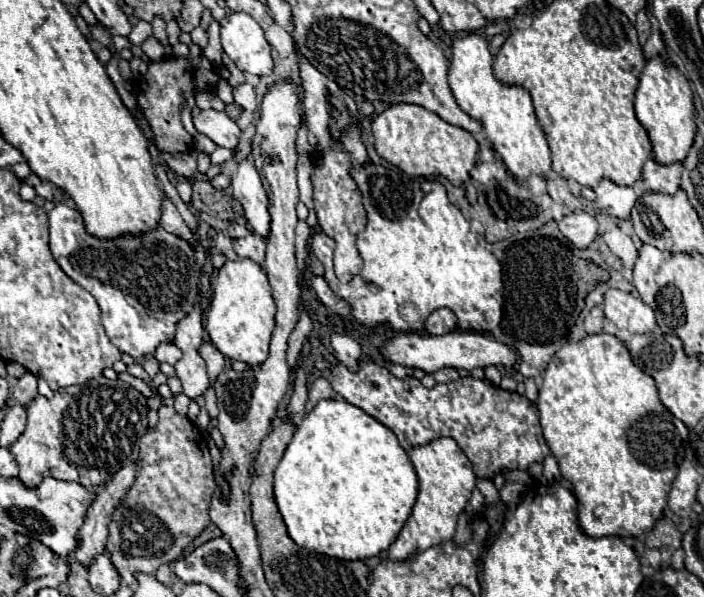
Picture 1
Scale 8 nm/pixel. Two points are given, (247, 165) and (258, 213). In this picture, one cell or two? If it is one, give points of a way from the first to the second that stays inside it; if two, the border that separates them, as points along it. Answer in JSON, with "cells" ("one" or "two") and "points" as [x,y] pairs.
{"cells":"one","points":[[249,191]]}

